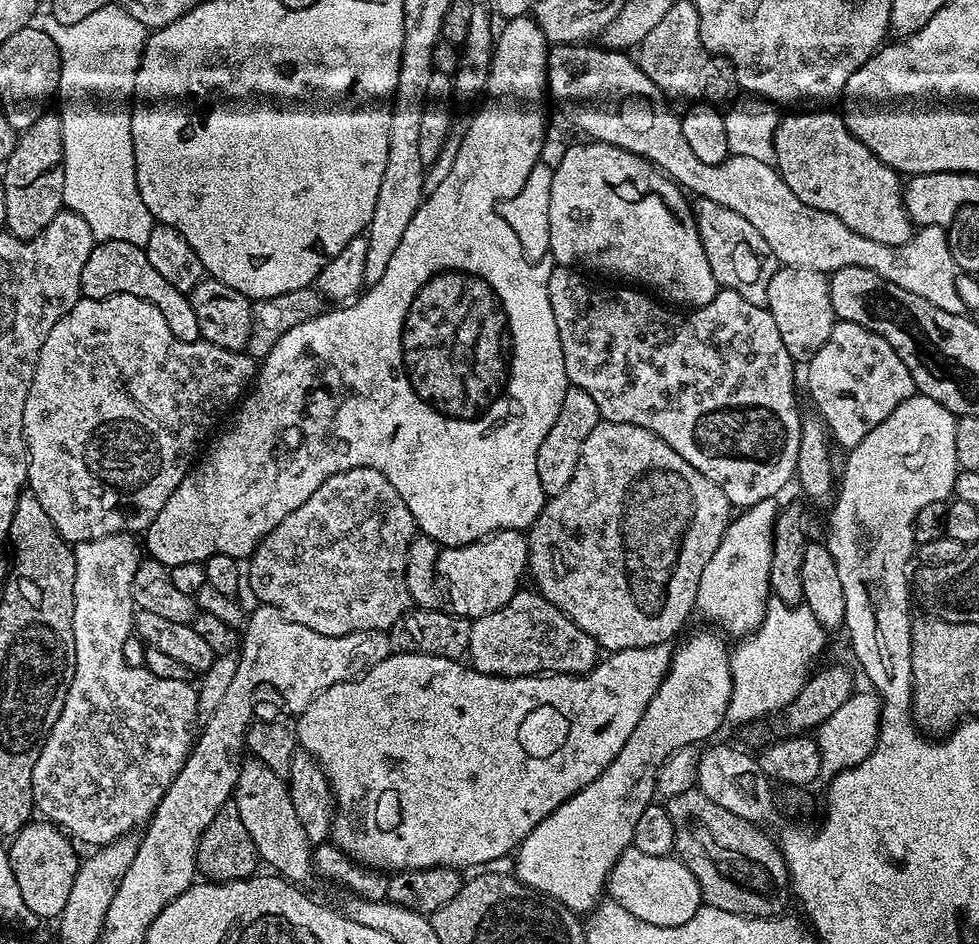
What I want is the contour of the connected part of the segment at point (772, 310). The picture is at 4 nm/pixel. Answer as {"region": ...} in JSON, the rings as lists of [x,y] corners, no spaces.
{"region":[[[806,266],[777,267],[774,278],[770,278],[768,291],[768,313],[778,325],[778,334],[782,334],[782,342],[786,350],[790,350],[793,361],[807,362],[830,338],[830,330],[836,325],[834,306],[830,306],[829,277],[818,270],[806,270]]]}

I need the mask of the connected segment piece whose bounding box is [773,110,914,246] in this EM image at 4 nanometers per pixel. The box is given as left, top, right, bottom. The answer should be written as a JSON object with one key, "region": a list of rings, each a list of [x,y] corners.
{"region":[[[796,110],[793,116],[779,117],[773,136],[774,167],[782,182],[798,194],[806,206],[826,210],[842,218],[854,234],[898,246],[912,238],[914,225],[906,214],[901,173],[878,158],[854,134],[850,134],[843,115],[836,112]]]}

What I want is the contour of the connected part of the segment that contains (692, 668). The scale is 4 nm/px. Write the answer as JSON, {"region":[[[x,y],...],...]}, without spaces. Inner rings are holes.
{"region":[[[712,631],[694,633],[681,648],[673,651],[668,673],[658,686],[654,698],[650,698],[646,714],[638,718],[638,726],[634,726],[630,738],[626,738],[626,746],[618,750],[614,762],[610,762],[610,766],[606,766],[606,770],[602,770],[602,774],[598,774],[590,786],[578,790],[578,794],[562,802],[558,810],[538,822],[538,826],[534,826],[534,830],[530,830],[530,834],[520,841],[514,853],[514,875],[520,883],[562,902],[562,906],[577,914],[591,913],[601,903],[614,862],[618,862],[620,855],[632,847],[638,817],[642,810],[646,810],[646,806],[654,803],[657,795],[656,775],[662,762],[666,762],[674,750],[699,745],[699,740],[711,741],[720,723],[725,723],[732,686],[730,652],[728,648],[724,649],[725,637],[719,631]]]}

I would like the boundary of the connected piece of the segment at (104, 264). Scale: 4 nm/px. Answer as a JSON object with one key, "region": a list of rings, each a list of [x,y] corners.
{"region":[[[102,240],[93,243],[90,258],[86,258],[86,266],[82,266],[82,282],[80,291],[87,299],[101,300],[116,294],[134,294],[134,298],[142,298],[150,302],[150,306],[158,306],[162,318],[166,318],[166,326],[170,326],[170,334],[182,342],[194,342],[200,339],[198,318],[194,314],[191,299],[180,292],[154,266],[150,266],[150,258],[146,258],[143,248],[130,242]]]}

